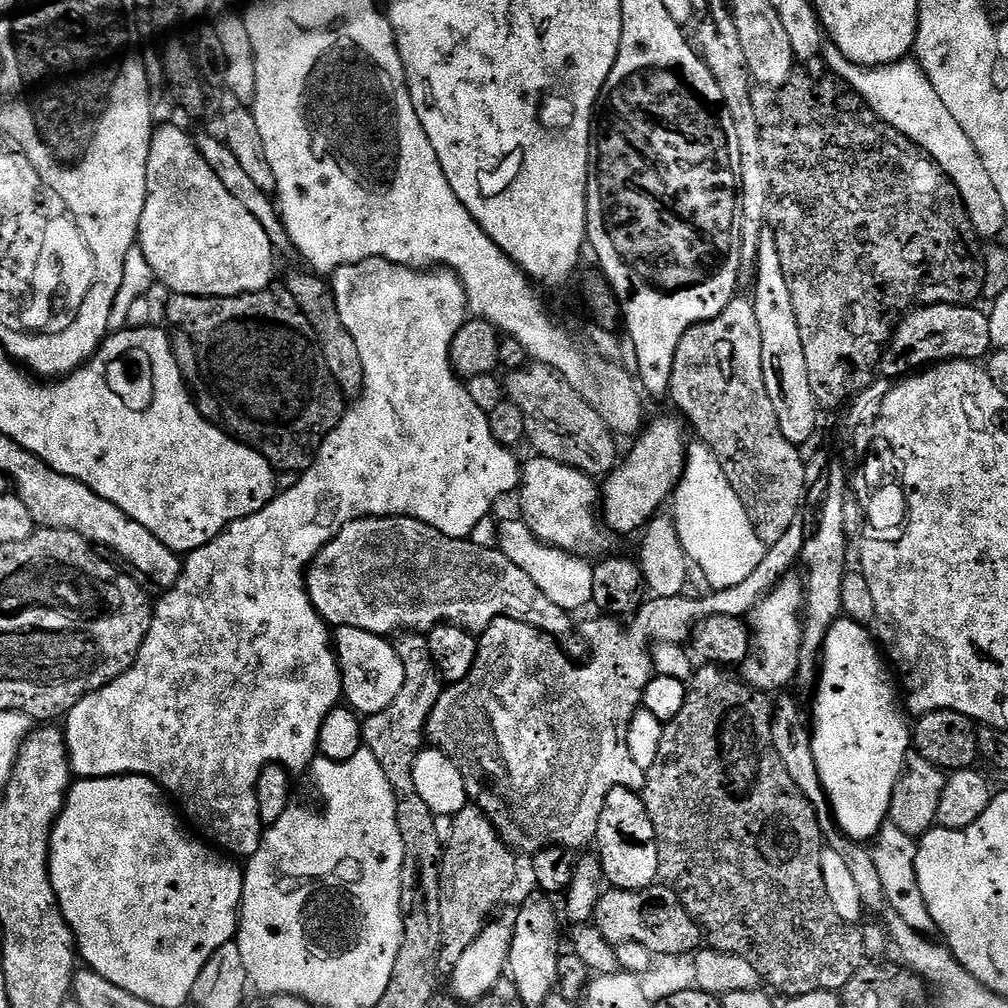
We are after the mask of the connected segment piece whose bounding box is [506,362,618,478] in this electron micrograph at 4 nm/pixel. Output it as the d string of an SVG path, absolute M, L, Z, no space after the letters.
M532 362L527 367L513 371L508 378L509 380L506 380L507 399L511 400L514 406L518 406L518 410L522 410L522 418L526 421L526 440L529 445L532 443L533 453L536 456L562 462L593 478L603 478L616 467L618 463L617 437L608 427L608 423L598 414L598 410L594 410L590 402L583 400L578 390L574 390L574 386L570 386L570 382L566 382L566 378L558 374L558 370L545 364Z

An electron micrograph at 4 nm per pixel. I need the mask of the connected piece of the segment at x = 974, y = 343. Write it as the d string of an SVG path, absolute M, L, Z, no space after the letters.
M931 304L925 308L914 308L907 313L892 332L892 339L880 356L879 375L889 376L889 381L913 375L931 365L943 364L945 360L971 360L980 362L993 351L990 342L990 322L987 311L980 306L966 304Z

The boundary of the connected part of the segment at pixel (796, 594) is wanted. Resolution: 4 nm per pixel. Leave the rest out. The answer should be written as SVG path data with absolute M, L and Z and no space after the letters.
M789 574L752 611L750 614L752 650L742 665L744 683L758 689L759 692L780 694L787 689L784 688L787 684L791 685L795 681L802 650L803 610L804 581L799 575Z

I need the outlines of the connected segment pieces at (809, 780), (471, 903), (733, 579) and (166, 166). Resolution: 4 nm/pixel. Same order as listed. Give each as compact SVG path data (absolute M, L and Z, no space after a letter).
M780 694L775 697L772 705L772 733L774 734L774 750L778 750L778 758L782 758L782 766L786 766L794 786L802 790L802 794L814 806L814 814L818 818L820 833L824 836L824 843L833 848L837 854L842 854L842 859L850 869L862 897L862 906L865 913L883 913L888 899L882 890L878 870L874 867L874 858L871 851L861 841L852 840L836 824L832 815L832 808L828 804L828 795L822 786L822 778L818 778L818 766L814 766L814 746L812 745L812 730L806 721L806 714L800 710L795 698L789 694Z
M469 806L452 817L452 836L444 844L444 859L440 862L445 957L464 952L493 919L495 912L492 911L507 898L516 880L516 859L517 853L496 833L491 818L482 809Z
M699 442L688 444L688 457L684 459L684 473L680 479L680 485L674 489L674 504L676 500L676 523L678 538L684 547L685 554L693 565L696 564L704 571L704 580L712 590L726 590L732 586L738 586L740 582L746 582L750 574L758 567L758 562L762 562L766 546L754 534L750 518L738 498L734 494L734 486L730 486L730 481L726 479L726 473L722 466L718 466L718 458L710 450L710 446Z
M172 124L166 125L165 128L157 127L152 134L150 158L146 166L146 206L142 210L138 246L142 250L142 254L146 254L146 262L150 262L150 270L153 277L159 283L161 280L169 288L167 291L172 294L181 292L182 294L190 294L191 296L241 296L243 292L260 292L273 283L272 256L274 257L274 249L270 238L266 238L266 230L262 230L261 224L258 223L258 218L253 218L226 191L226 186L222 186L218 174L214 174L214 170L210 170L210 166L206 166L206 158L202 158L202 154L197 150L195 139L191 135L188 137L182 129L175 128Z

